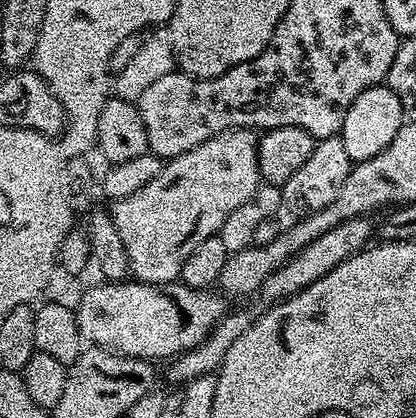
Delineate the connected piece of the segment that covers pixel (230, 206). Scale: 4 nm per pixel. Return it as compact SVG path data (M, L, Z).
M231 128L227 132L221 132L218 136L213 136L207 142L195 146L195 150L187 150L181 156L172 157L162 167L159 178L154 178L152 182L147 182L147 186L143 186L143 190L135 190L135 194L131 194L131 198L112 201L111 215L113 225L115 226L115 230L119 230L119 238L123 238L123 246L127 246L129 270L134 281L143 284L168 284L176 281L183 270L183 262L187 262L187 254L191 254L191 250L195 250L195 246L199 246L199 242L218 235L223 222L227 218L227 214L231 214L231 210L236 210L239 206L243 206L243 202L247 202L247 198L251 198L251 194L255 194L255 190L262 183L259 162L257 161L258 139L258 133L252 128Z

